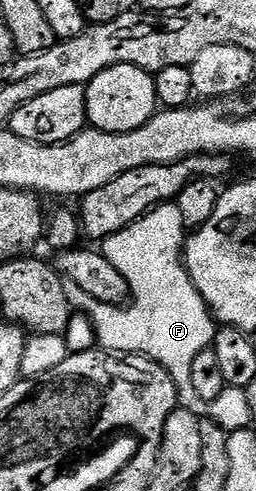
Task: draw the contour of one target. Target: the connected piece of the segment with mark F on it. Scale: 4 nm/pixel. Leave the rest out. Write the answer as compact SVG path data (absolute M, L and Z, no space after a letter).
M176 202L172 203L160 203L158 207L154 207L153 210L148 211L143 217L139 217L131 225L127 225L127 229L123 229L119 233L115 233L111 237L107 237L103 240L103 253L107 257L107 261L111 261L111 265L115 265L115 269L119 269L119 273L123 273L123 277L127 281L129 286L129 294L131 301L126 302L124 305L114 305L111 303L100 303L95 301L91 297L82 295L80 293L73 293L69 296L70 308L76 309L78 312L84 313L89 316L91 322L93 322L93 328L97 334L96 346L104 349L110 353L120 353L122 355L139 355L144 357L150 363L158 363L163 369L167 369L167 373L175 381L178 392L183 393L180 396L180 406L187 408L191 413L195 413L198 417L205 417L210 414L211 405L207 401L203 401L199 397L199 393L195 393L195 385L191 385L191 365L195 361L195 357L199 357L199 353L210 350L213 345L213 339L218 333L219 324L213 317L213 312L210 311L208 305L203 301L203 297L195 289L195 285L191 281L189 272L185 270L185 261L183 258L183 252L185 250L185 241L187 238L187 228L183 221L183 213L179 213Z

